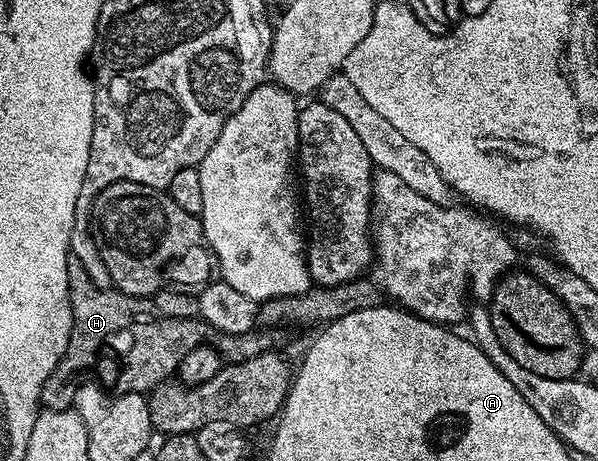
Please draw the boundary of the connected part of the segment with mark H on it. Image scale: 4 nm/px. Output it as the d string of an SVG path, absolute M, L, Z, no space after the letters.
M71 258L67 264L69 278L69 300L73 312L73 324L69 344L63 353L63 359L53 368L49 380L39 393L40 403L48 410L70 410L73 406L73 385L71 386L71 373L76 370L79 374L95 373L104 390L115 394L141 394L148 392L168 381L178 371L181 360L193 348L204 345L213 331L206 322L199 318L166 318L157 312L154 301L146 298L134 298L123 294L114 288L101 290L89 280L89 272L81 268L81 262Z

